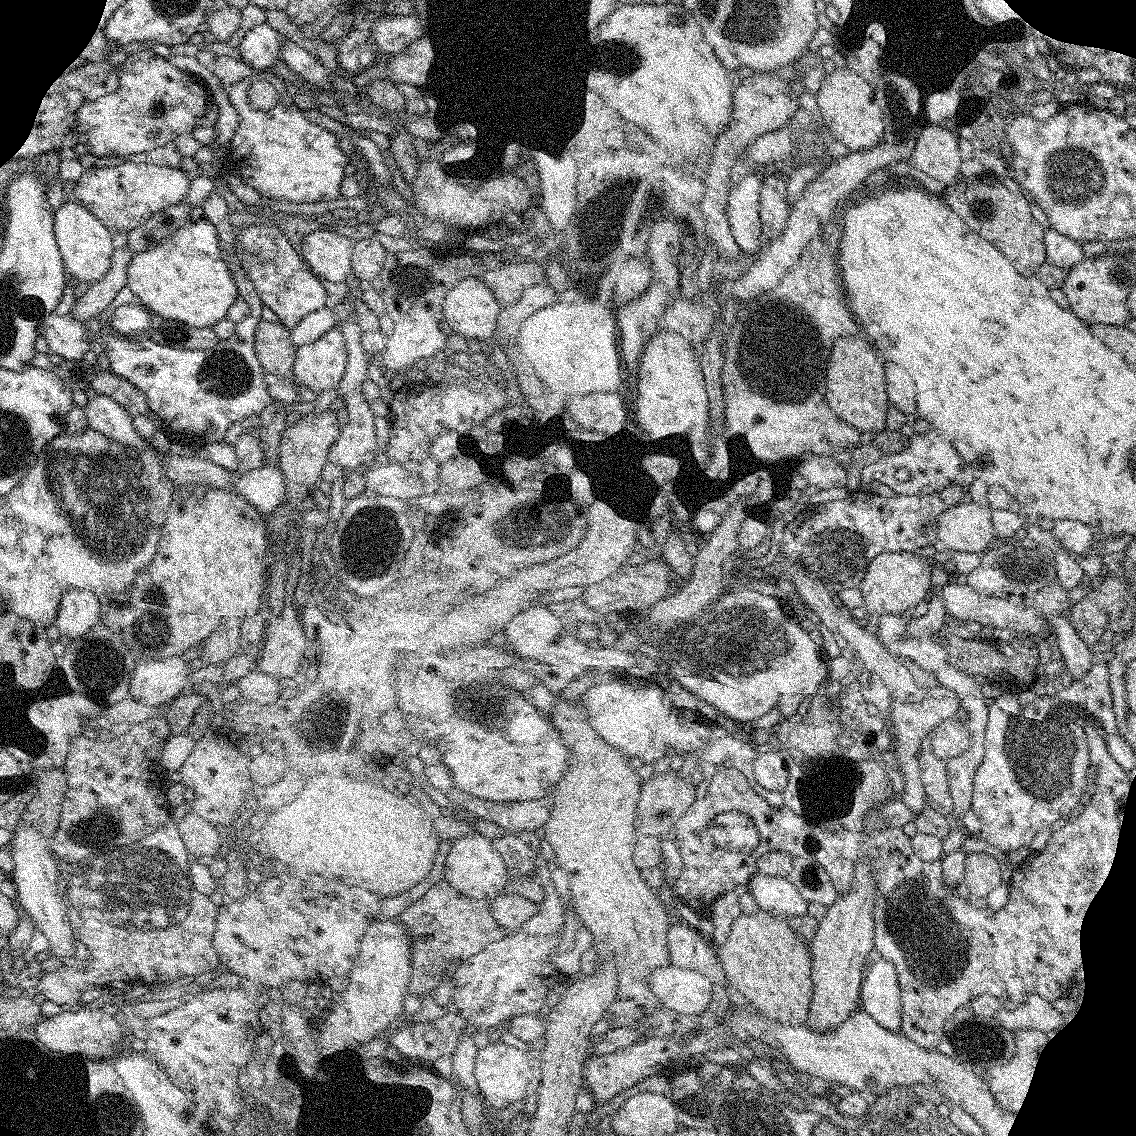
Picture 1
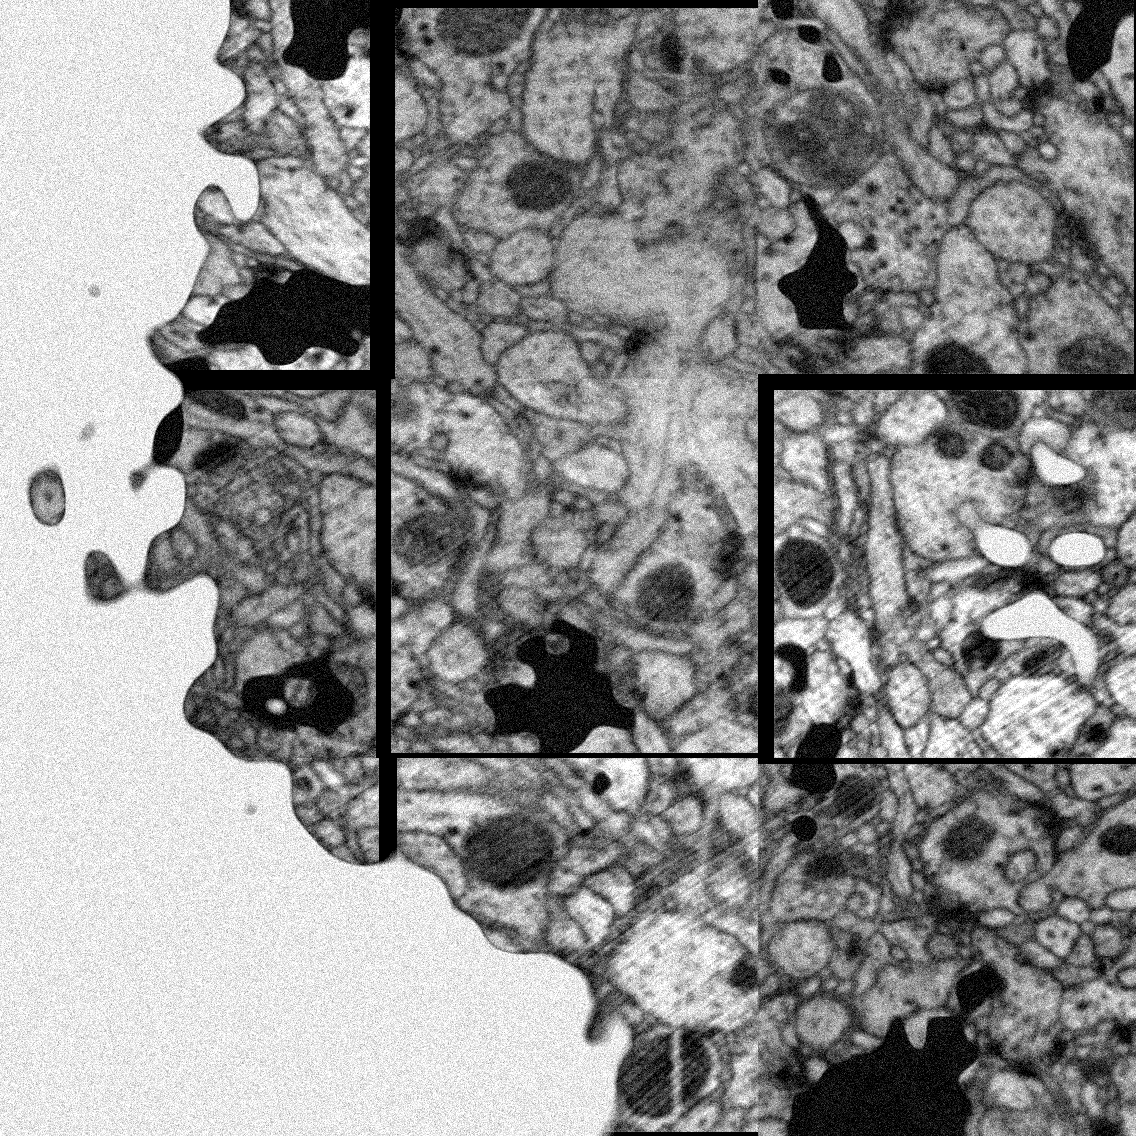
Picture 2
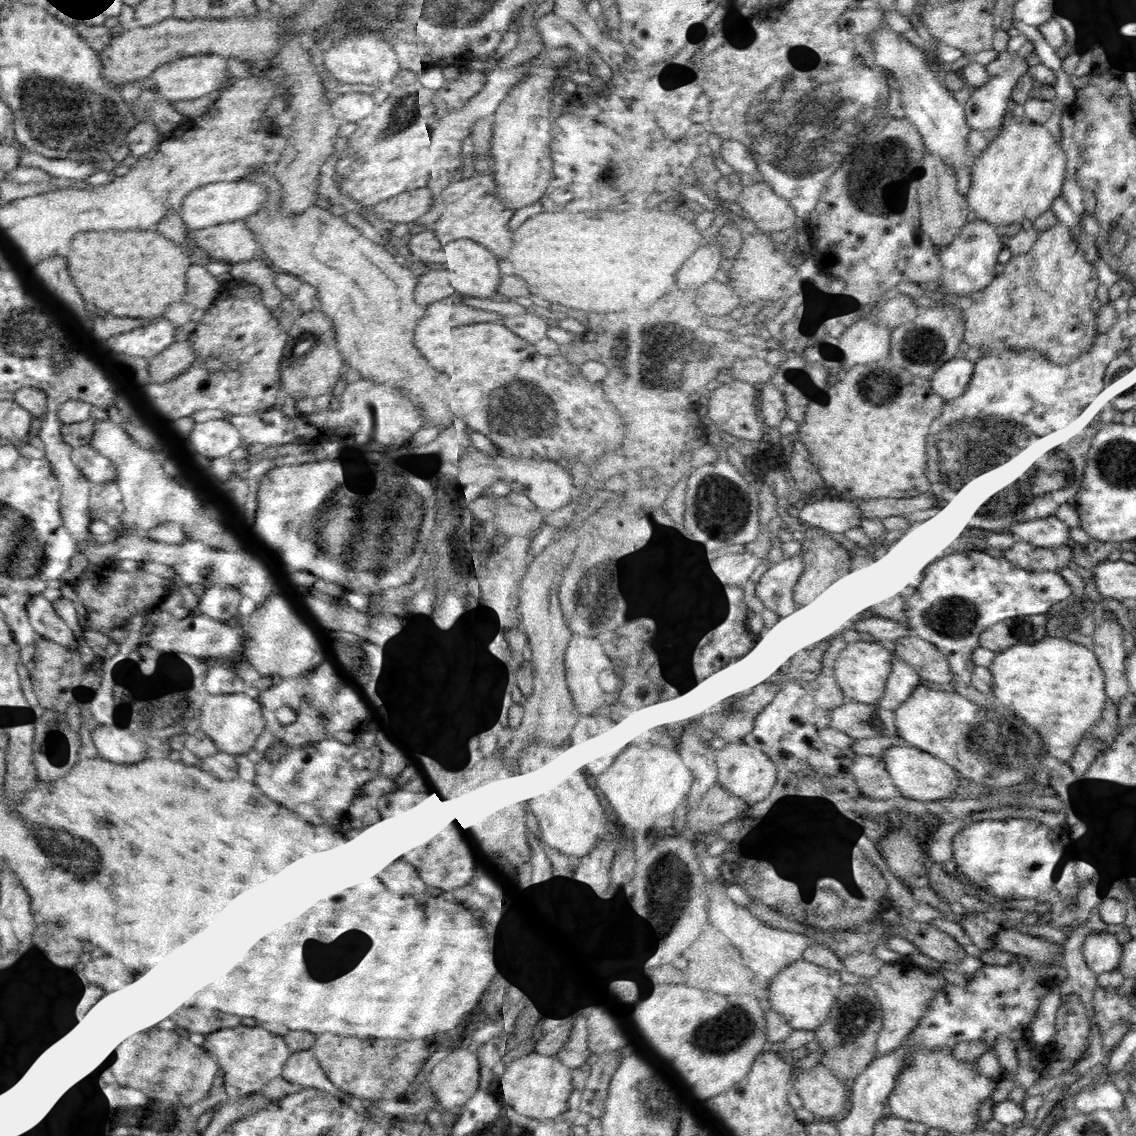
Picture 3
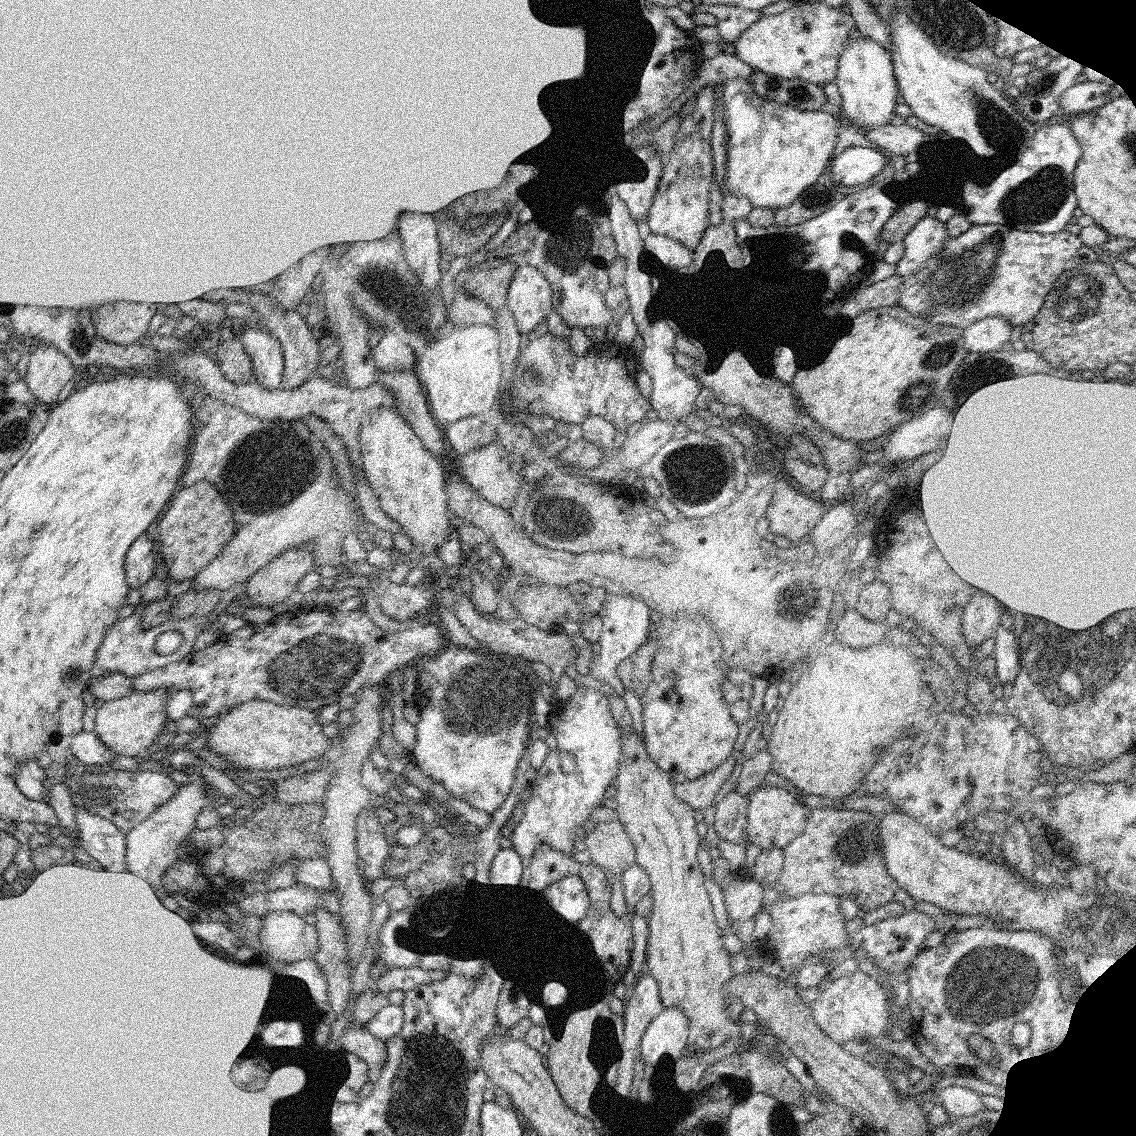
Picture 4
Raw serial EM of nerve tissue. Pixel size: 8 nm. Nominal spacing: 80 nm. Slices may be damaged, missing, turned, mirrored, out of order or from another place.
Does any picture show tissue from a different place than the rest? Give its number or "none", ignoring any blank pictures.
none

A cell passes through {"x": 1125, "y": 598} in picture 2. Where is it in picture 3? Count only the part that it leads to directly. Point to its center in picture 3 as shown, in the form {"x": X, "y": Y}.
{"x": 1121, "y": 580}

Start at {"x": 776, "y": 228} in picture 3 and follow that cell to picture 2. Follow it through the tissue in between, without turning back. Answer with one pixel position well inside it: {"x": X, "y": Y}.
{"x": 774, "y": 224}

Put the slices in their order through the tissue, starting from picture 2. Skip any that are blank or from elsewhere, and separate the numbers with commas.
2, 4, 1, 3

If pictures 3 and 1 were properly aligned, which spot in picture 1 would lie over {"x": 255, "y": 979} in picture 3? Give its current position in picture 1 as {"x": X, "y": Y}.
{"x": 1060, "y": 356}

